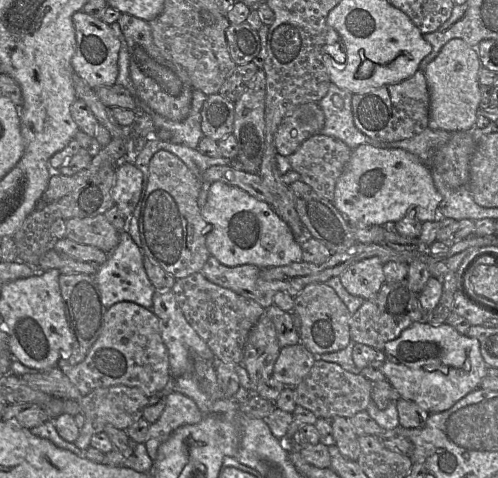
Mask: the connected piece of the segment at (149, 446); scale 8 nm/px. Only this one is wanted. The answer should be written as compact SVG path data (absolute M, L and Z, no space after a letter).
M167 391L165 409L160 418L149 427L144 443L150 458L155 461L160 446L179 427L197 424L205 415L195 401L181 393Z

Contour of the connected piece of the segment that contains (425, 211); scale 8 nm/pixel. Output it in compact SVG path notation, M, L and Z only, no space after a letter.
M361 144L352 151L350 161L337 181L334 205L352 226L393 228L393 224L404 217L415 217L421 222L441 221L444 218L439 212L442 199L434 185L430 170L415 155L400 148L380 148Z

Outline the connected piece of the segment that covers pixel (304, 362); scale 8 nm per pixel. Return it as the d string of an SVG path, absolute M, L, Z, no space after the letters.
M298 343L280 349L273 376L286 387L297 387L310 373L317 357Z

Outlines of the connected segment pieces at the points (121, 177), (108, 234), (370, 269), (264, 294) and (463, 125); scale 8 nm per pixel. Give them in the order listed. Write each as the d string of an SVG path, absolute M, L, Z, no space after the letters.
M123 160L116 165L112 198L124 214L127 223L141 199L142 181L142 173L133 163Z
M100 214L94 217L70 218L65 220L66 238L80 244L95 246L110 254L120 241L118 231Z
M378 257L360 260L350 265L340 280L350 294L365 300L376 298L386 283L384 263Z
M210 254L201 273L214 284L256 301L265 309L273 304L274 295L285 291L297 296L305 285L282 280L266 280L260 267L253 264L226 266Z
M451 39L441 48L424 71L430 92L429 128L448 132L472 131L481 107L479 82L481 68L476 49L464 40Z

